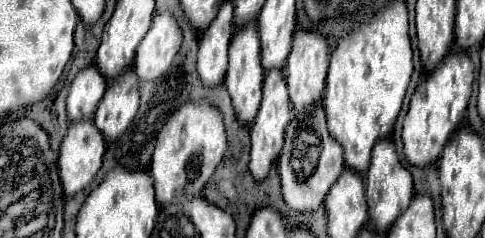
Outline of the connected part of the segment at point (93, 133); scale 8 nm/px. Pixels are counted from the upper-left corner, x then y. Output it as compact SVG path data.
M92 121L68 127L58 159L60 181L66 197L74 197L92 183L102 165L104 151L104 139L100 139L100 131L92 127Z

